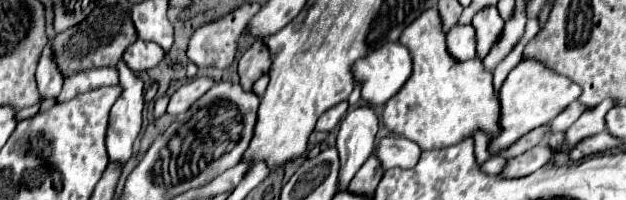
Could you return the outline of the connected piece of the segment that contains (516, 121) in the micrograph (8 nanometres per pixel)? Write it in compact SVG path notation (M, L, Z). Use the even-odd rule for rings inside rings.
M536 59L522 61L518 67L514 67L508 73L506 81L500 87L498 99L500 99L500 107L502 107L502 117L500 117L502 133L496 139L492 139L490 153L510 147L522 135L532 131L534 127L548 125L562 109L566 109L572 101L576 101L580 97L580 93L582 93L580 85L576 85L568 77L562 77L556 71L548 69L544 63L540 63Z

